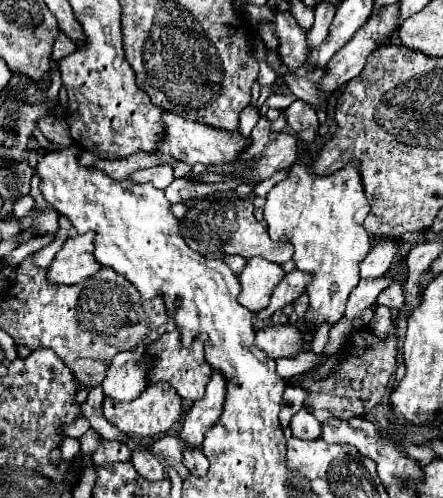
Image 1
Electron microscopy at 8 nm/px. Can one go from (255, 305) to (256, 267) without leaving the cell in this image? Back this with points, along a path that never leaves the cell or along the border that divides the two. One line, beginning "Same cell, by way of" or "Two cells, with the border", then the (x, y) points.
Same cell, by way of (260, 286)

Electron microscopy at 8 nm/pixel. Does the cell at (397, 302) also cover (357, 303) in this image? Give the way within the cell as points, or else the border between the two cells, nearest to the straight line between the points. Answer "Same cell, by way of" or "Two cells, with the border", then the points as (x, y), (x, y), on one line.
Two cells, with the border (376, 302), (377, 298), (379, 297), (379, 294), (381, 294), (382, 291), (385, 291), (390, 285), (392, 285), (392, 283), (396, 282), (398, 279)

